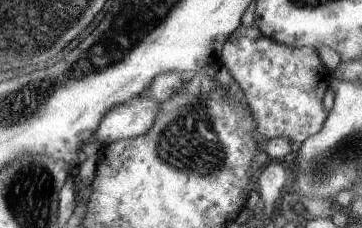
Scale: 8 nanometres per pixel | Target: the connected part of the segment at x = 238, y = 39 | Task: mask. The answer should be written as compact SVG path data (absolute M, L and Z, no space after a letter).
M255 25L249 28L240 26L224 45L220 66L228 68L232 76L238 80L238 84L242 86L244 96L258 122L260 136L264 136L266 140L278 137L290 138L294 144L292 151L298 152L308 138L318 134L324 128L329 112L324 110L322 100L324 100L324 94L331 88L331 76L330 70L323 64L316 49L299 49L280 44L264 36Z

